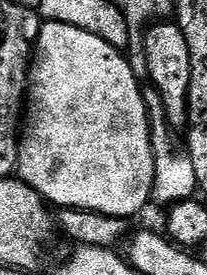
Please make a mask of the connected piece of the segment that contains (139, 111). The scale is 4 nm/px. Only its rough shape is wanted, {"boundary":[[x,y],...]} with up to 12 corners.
{"boundary":[[44,21],[18,177],[55,208],[134,219],[151,121],[101,36]]}

